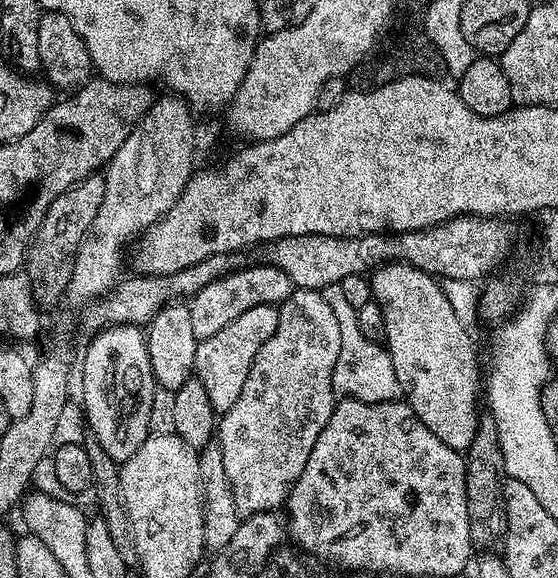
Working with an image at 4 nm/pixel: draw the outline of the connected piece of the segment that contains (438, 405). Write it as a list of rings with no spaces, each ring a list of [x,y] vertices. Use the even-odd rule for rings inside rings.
[[[385,262],[383,266],[377,266],[371,271],[371,301],[382,304],[384,315],[384,336],[383,341],[386,343],[390,360],[393,361],[395,375],[398,376],[398,383],[401,385],[403,401],[412,407],[413,412],[420,418],[422,424],[426,424],[430,428],[430,432],[434,432],[439,440],[445,442],[450,448],[459,452],[467,451],[469,444],[474,440],[476,435],[476,423],[478,421],[478,413],[476,414],[476,401],[482,398],[482,370],[480,374],[480,362],[476,359],[476,346],[472,343],[469,327],[464,326],[458,316],[454,316],[454,308],[450,308],[450,300],[446,300],[444,295],[444,287],[433,275],[422,272],[418,268],[408,266],[404,262]]]

